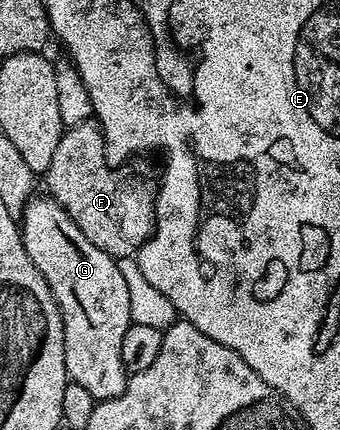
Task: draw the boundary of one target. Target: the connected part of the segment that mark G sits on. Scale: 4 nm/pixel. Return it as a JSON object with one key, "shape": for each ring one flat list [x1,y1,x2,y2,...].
{"shape":[[32,197,23,208,21,233,25,252,29,252,29,260,33,260,33,264,49,284,55,303,59,305,59,314,63,317,67,377,70,381,81,384,81,388,89,391,89,396,100,402,116,398,121,396,129,377,121,360,121,340,125,340,125,332,133,324,130,316,129,289,121,272,118,271,116,259,101,252,97,244,92,244,85,237,85,232,81,232,77,224,73,224,70,216,51,197,42,197]]}

